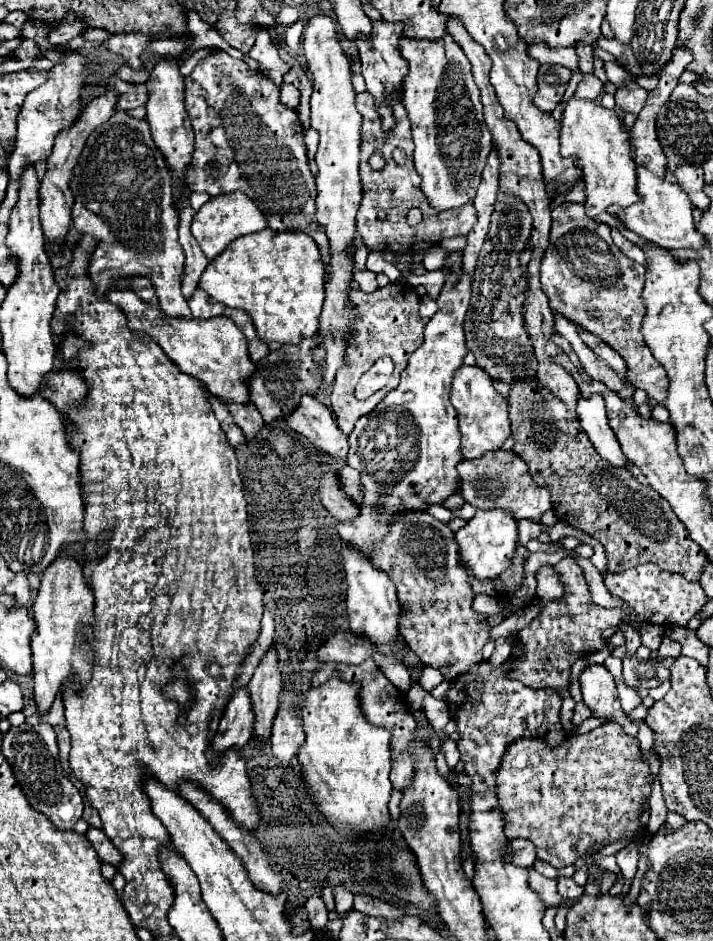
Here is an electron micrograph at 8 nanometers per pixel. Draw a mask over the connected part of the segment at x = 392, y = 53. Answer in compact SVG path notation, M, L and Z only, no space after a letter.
M372 22L372 34L370 34L372 48L368 46L368 40L366 40L366 38L358 38L358 40L356 40L356 46L358 46L358 50L360 50L362 76L364 76L364 80L366 80L366 90L372 92L372 96L374 96L378 114L380 114L382 124L384 124L384 132L390 132L392 126L396 124L396 122L394 122L394 114L392 114L390 100L392 100L392 94L400 94L400 92L402 92L400 82L404 80L404 74L408 72L406 62L404 62L404 58L400 56L400 50L398 50L398 48L400 48L400 44L398 44L398 38L400 38L400 36L402 36L402 24Z

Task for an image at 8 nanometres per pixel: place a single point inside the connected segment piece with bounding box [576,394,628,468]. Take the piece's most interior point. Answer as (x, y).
(591, 411)

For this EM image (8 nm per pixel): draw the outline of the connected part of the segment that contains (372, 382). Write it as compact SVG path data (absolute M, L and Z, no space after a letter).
M386 356L376 360L371 368L361 376L358 384L356 384L354 396L358 400L370 398L374 392L378 392L390 380L392 370L394 370L394 363L390 360L390 357Z

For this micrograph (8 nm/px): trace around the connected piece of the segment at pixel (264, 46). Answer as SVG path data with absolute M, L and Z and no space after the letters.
M258 30L256 44L248 54L250 54L250 58L254 58L258 62L260 74L264 74L266 78L272 78L272 82L276 82L276 86L282 86L284 74L290 70L290 66L278 56L278 50L270 42L268 30Z

